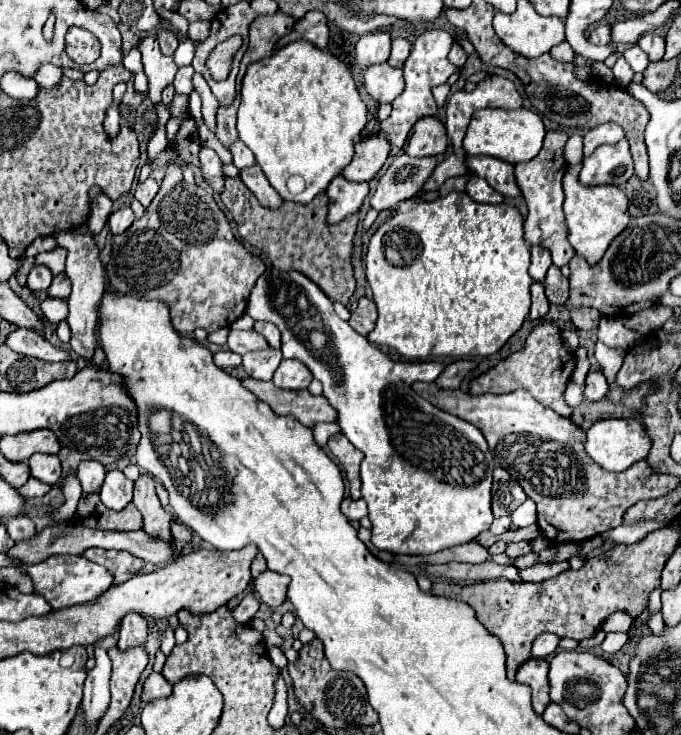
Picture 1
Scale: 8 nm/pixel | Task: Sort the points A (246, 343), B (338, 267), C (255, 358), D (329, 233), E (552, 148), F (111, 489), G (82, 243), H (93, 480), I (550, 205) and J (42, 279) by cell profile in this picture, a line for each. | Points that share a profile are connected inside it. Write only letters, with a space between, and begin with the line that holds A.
A
B D
C
E I
F
G
H
J

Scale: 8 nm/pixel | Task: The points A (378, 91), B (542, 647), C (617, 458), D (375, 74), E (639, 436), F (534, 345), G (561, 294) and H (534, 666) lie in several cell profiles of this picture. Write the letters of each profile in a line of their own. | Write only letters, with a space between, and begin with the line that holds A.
A D
B
C E
F
G
H

